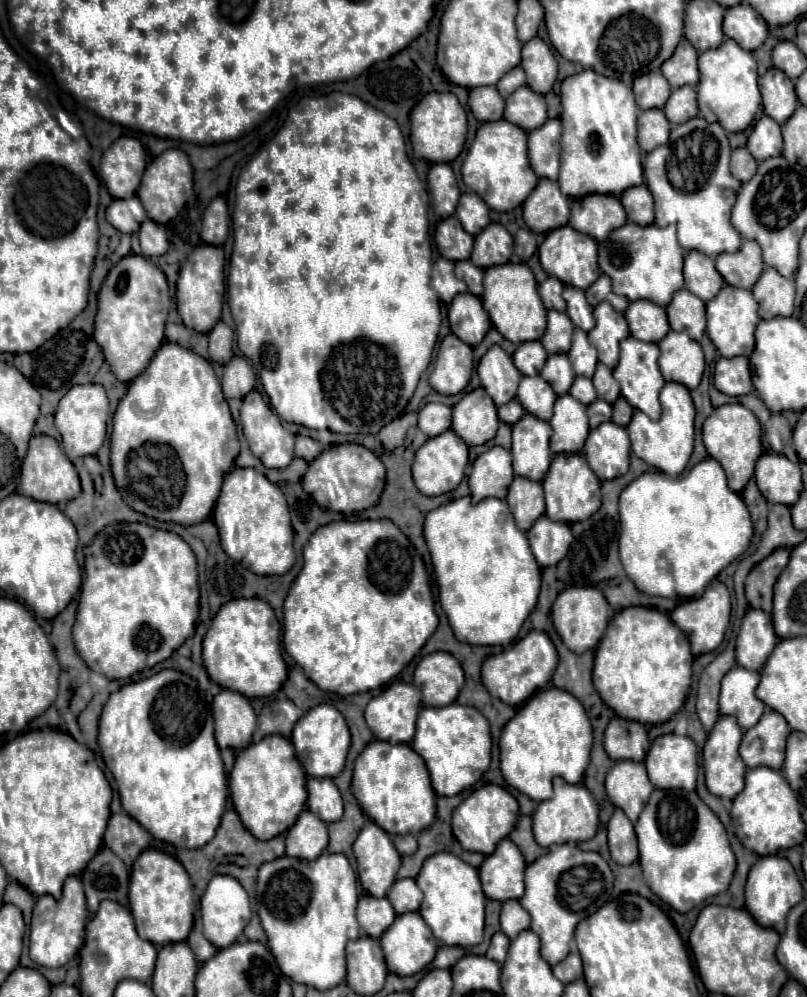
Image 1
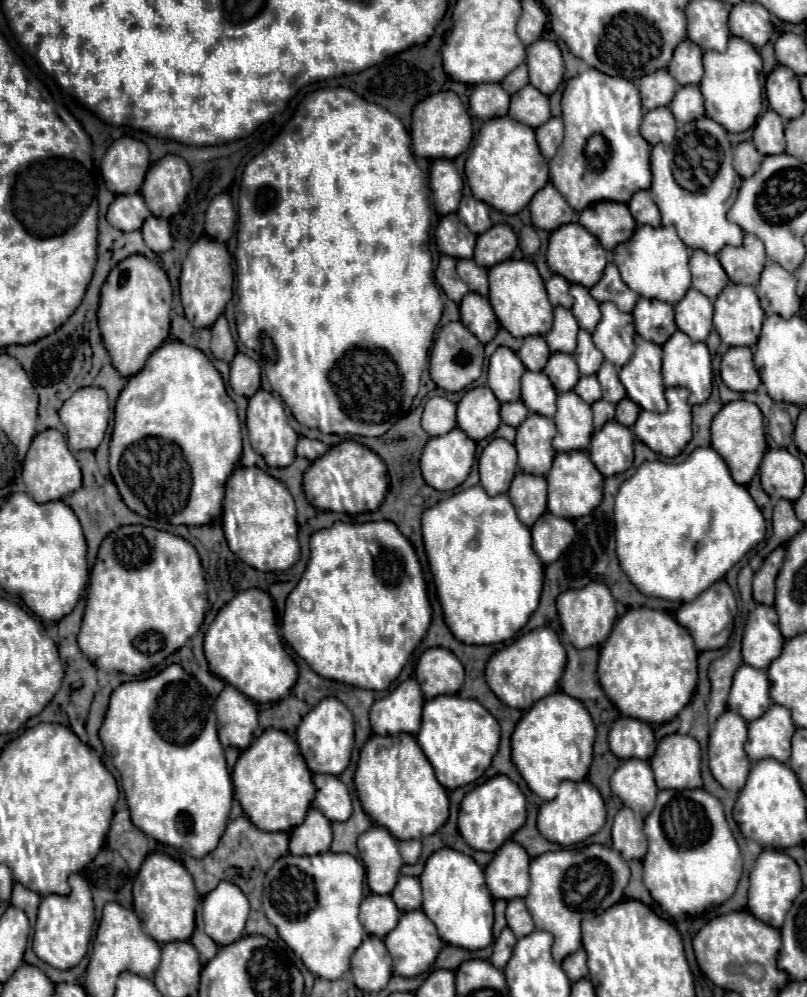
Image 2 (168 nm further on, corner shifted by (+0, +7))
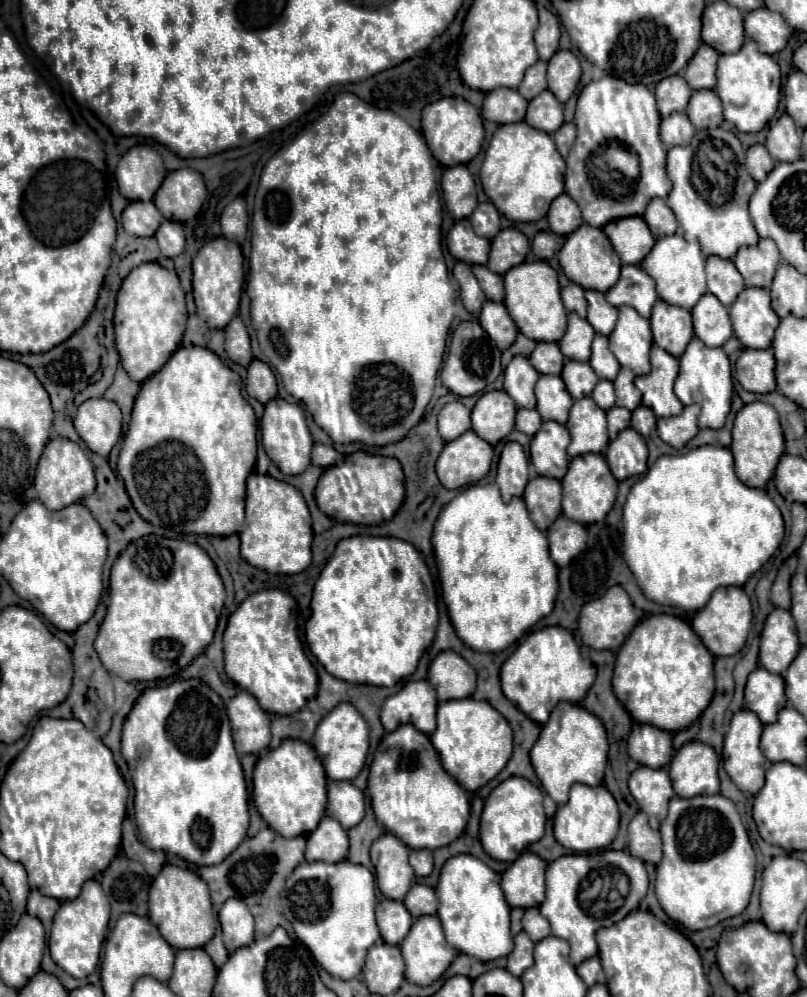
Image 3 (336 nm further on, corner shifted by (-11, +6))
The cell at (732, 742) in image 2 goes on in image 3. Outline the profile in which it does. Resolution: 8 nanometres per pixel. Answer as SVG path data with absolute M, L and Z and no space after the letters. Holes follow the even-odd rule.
M739 710L731 718L731 726L725 734L725 744L723 744L725 772L729 774L729 778L735 782L735 786L739 790L749 792L749 794L757 794L761 790L761 786L765 784L765 758L759 750L761 730L763 730L763 724L757 718L757 714L753 714L751 710Z

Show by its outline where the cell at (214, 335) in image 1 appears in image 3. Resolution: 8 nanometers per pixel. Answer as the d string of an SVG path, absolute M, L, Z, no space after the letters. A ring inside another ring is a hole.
M235 316L229 322L229 326L225 328L225 352L233 362L237 362L239 366L245 366L245 368L253 360L249 334L247 334L247 328L239 316Z

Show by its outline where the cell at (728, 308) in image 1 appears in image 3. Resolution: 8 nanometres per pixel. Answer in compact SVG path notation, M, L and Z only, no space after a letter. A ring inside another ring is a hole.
M745 288L729 308L733 332L745 348L769 348L773 332L779 324L779 316L771 310L771 298L767 288Z

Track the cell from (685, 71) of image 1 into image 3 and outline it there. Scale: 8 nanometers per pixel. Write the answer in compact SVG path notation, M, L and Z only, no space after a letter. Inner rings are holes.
M701 44L695 52L695 56L689 60L687 68L681 72L681 76L689 82L693 90L703 90L703 88L715 88L717 78L715 78L715 64L717 64L719 52L715 52L711 46Z

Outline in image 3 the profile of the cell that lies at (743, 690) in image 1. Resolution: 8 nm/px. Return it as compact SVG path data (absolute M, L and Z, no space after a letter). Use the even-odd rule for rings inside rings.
M761 666L749 674L745 686L745 708L753 710L763 724L775 722L777 712L785 704L785 680L779 674L769 674Z

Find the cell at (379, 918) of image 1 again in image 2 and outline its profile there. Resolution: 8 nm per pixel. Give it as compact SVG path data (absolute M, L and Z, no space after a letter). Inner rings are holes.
M368 895L360 905L360 921L364 929L374 937L386 937L394 925L398 925L400 911L390 901L390 895Z

